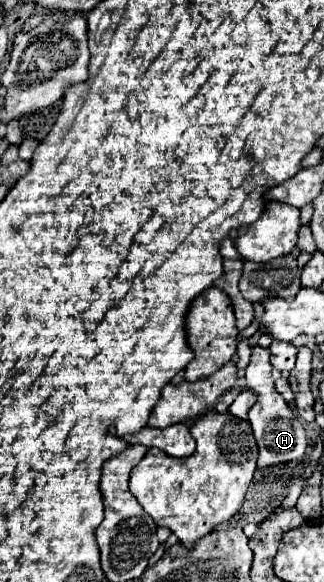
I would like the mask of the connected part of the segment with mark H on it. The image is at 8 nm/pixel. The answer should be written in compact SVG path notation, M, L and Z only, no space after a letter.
M257 345L251 353L251 363L247 367L245 379L247 379L247 385L251 387L251 391L255 391L259 397L257 405L249 411L249 423L253 427L253 435L259 445L259 457L257 457L259 469L299 461L307 449L307 433L303 429L303 423L297 415L293 415L291 405L275 391L273 379L271 379L271 369L273 367L269 363L269 351Z

